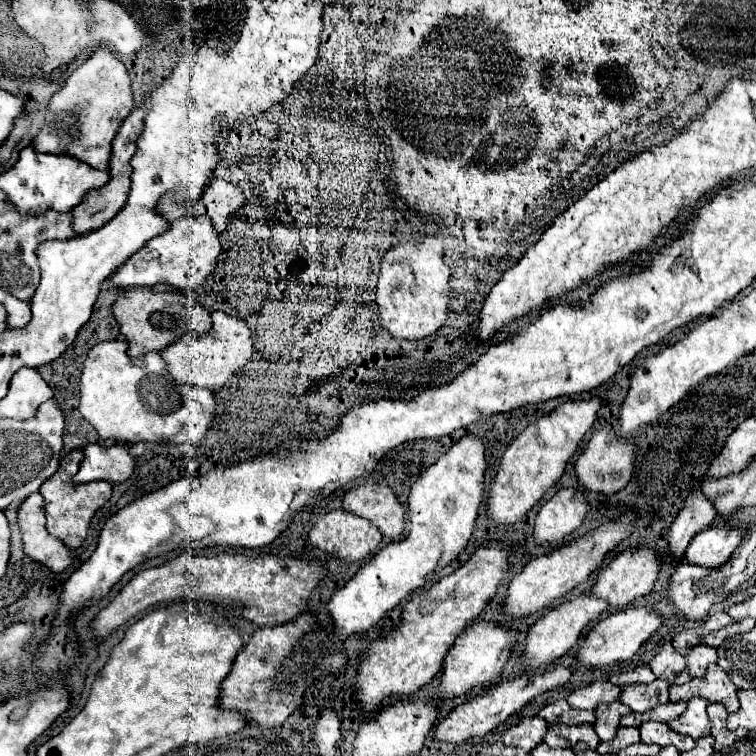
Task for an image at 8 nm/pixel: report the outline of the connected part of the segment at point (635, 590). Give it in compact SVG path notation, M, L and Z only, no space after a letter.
M627 548L627 550L619 552L615 558L611 558L609 564L599 572L595 584L591 586L591 594L605 600L607 606L613 610L625 608L633 600L637 600L637 598L641 598L653 590L653 582L657 578L657 572L659 572L659 562L657 562L657 556L653 550L649 550L649 548Z

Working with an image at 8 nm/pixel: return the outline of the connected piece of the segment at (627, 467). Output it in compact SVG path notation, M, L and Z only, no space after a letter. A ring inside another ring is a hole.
M601 428L593 432L591 440L579 454L573 468L575 468L575 476L581 488L593 494L611 496L627 486L631 472L633 472L633 460L635 460L635 442L631 438L619 438L613 430Z

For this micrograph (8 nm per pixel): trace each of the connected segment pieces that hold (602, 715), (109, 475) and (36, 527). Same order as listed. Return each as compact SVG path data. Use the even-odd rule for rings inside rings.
M611 702L611 704L599 704L599 708L595 710L597 720L595 720L595 732L603 742L613 740L617 728L619 728L619 720L621 716L629 714L631 708L627 708L621 702Z
M89 444L83 448L83 462L79 472L73 476L75 484L87 484L95 480L107 480L107 482L125 482L131 478L135 470L135 458L129 454L127 446L115 444L115 446L99 446Z
M39 492L31 494L17 512L17 522L23 532L23 550L25 554L45 564L51 572L63 572L73 560L71 550L55 536L51 536L43 524L45 500Z

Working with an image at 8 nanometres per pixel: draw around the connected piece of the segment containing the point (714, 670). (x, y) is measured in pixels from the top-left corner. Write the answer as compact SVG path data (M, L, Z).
M711 664L711 668L707 668L705 678L693 678L681 686L671 686L669 698L673 702L679 702L701 696L711 702L723 702L729 712L737 712L739 710L737 692L739 688L731 682L731 676L723 668L719 668L719 664Z

